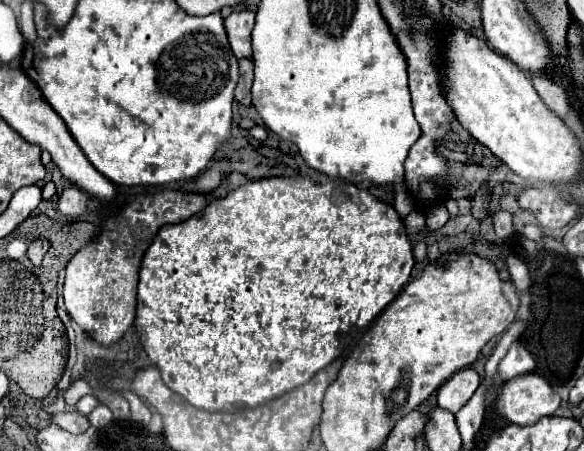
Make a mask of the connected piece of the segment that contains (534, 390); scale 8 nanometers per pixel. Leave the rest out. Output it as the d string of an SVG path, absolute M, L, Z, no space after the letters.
M536 373L504 381L496 389L496 411L516 425L536 423L540 417L554 415L560 397Z

